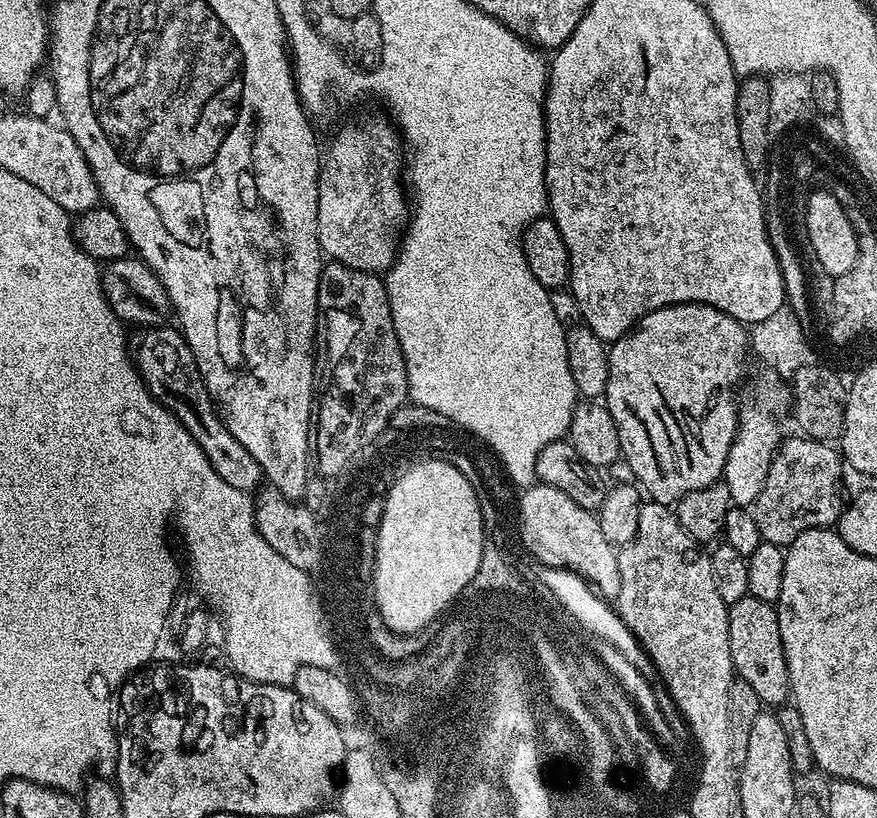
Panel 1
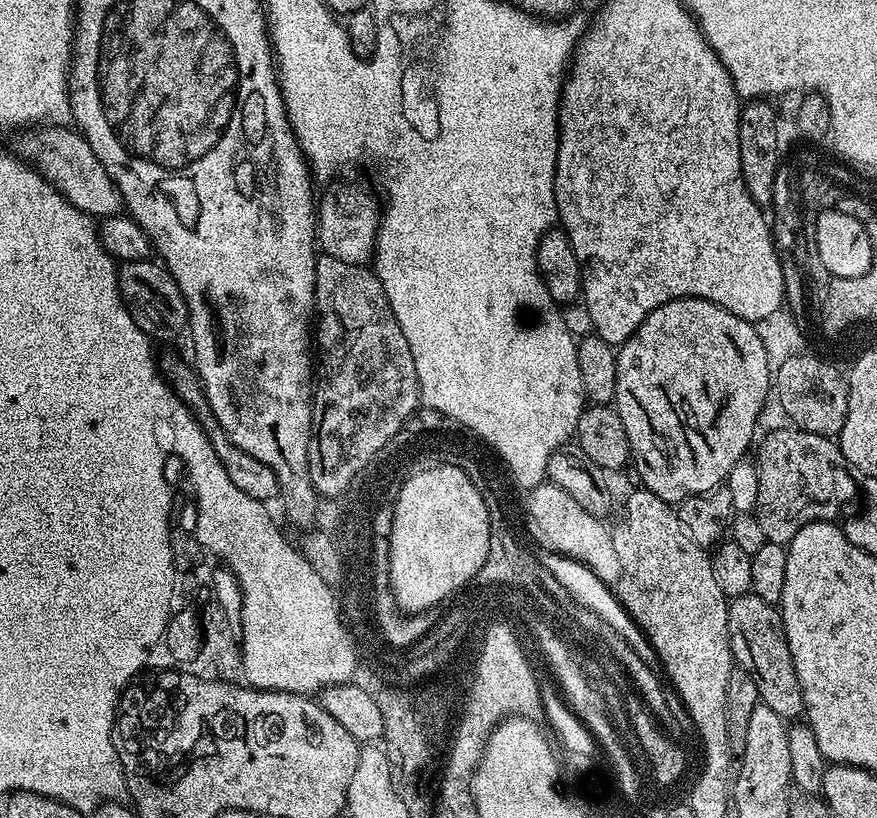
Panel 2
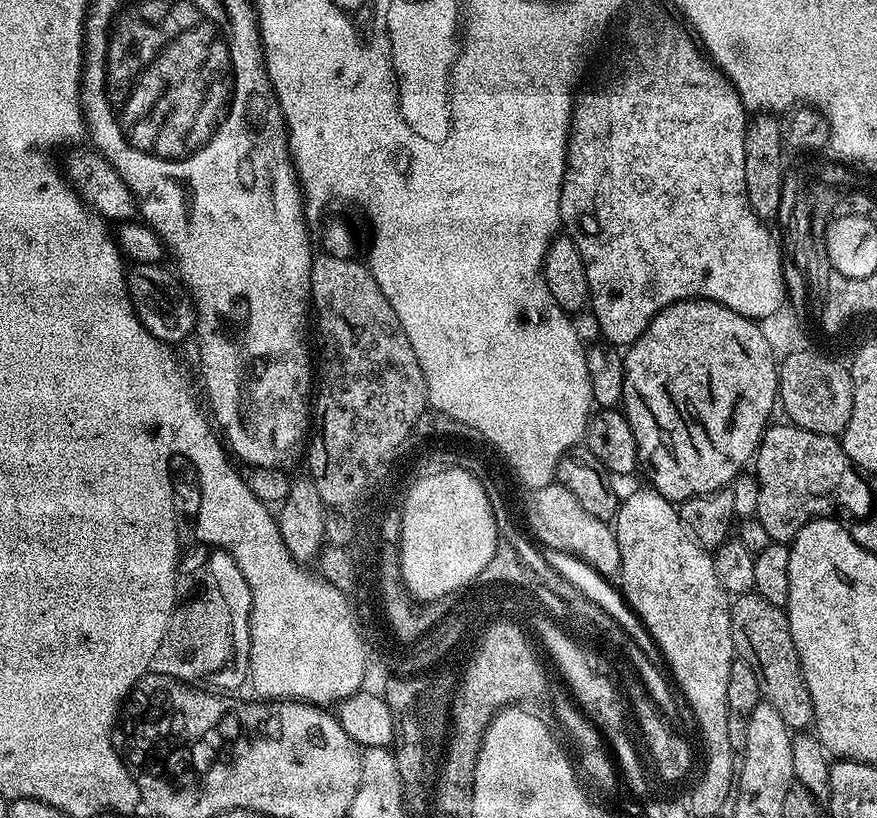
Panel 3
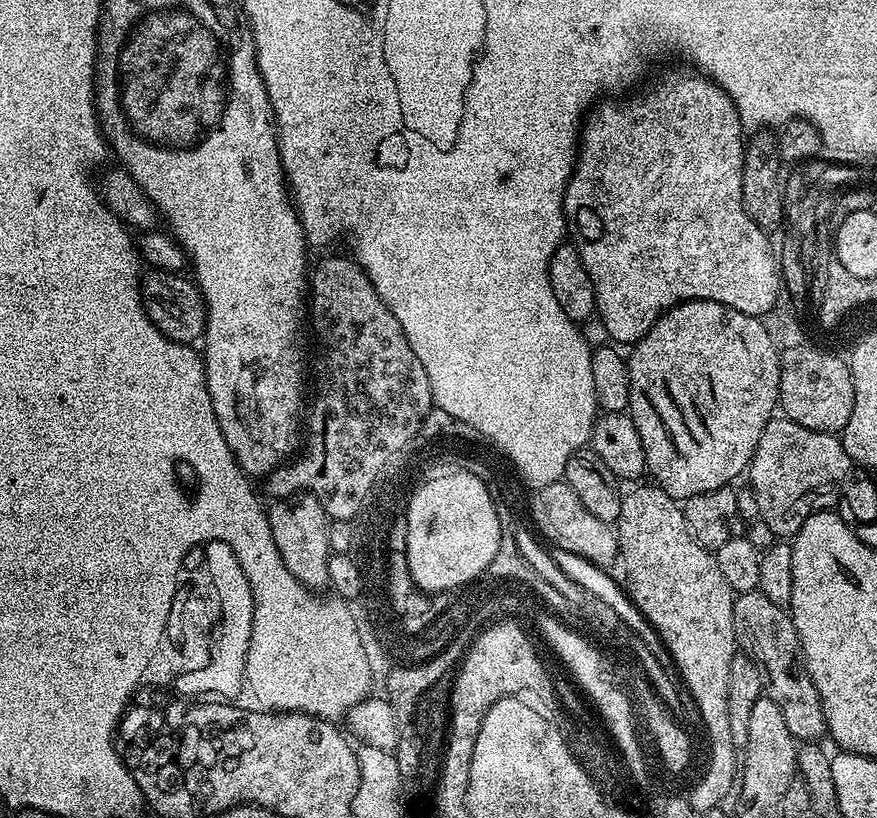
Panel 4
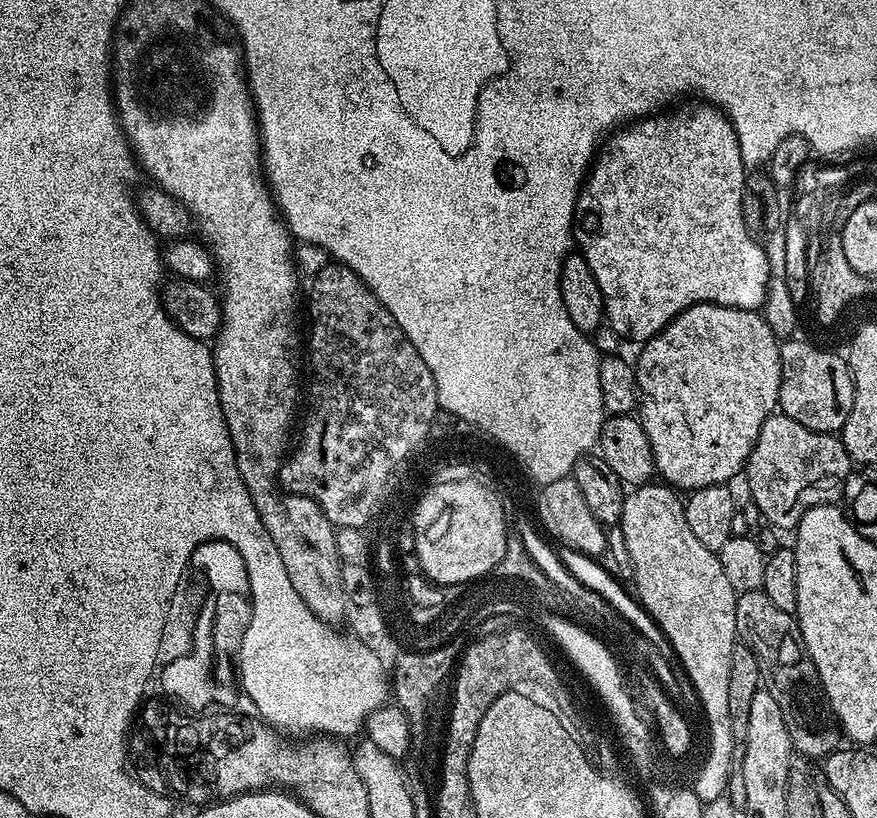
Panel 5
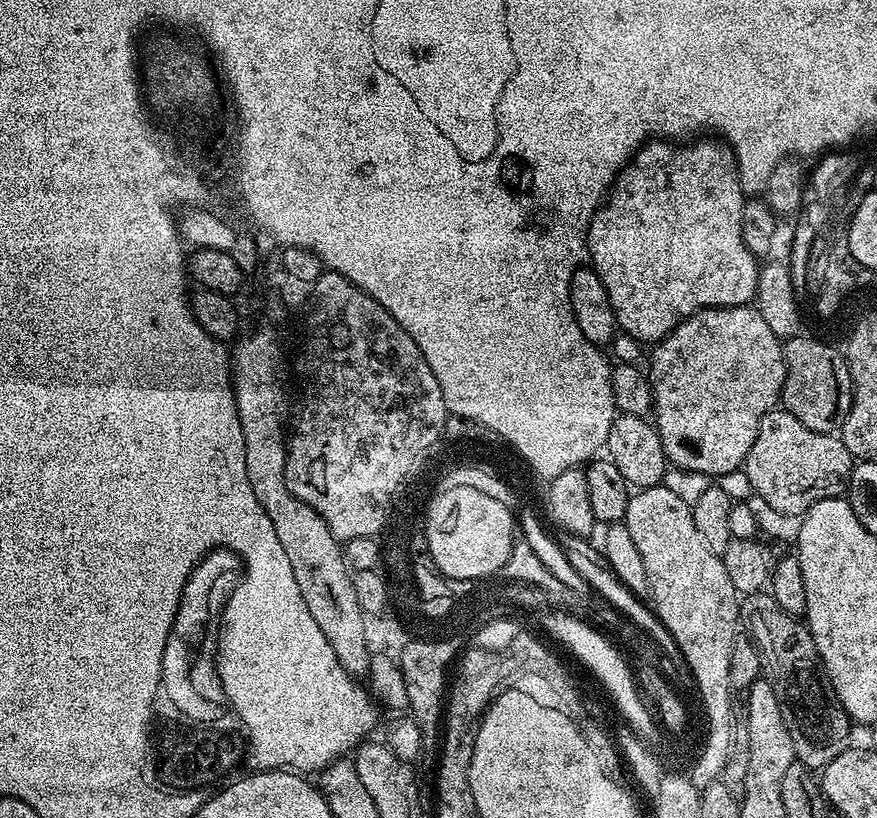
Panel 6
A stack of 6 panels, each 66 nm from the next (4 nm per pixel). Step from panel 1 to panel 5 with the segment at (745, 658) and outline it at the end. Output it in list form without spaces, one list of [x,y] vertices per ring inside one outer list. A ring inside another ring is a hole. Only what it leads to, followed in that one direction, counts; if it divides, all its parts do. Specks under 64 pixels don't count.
[[[762,590],[741,592],[736,598],[736,634],[750,650],[754,650],[754,658],[758,658],[763,687],[782,709],[782,718],[786,718],[786,730],[792,739],[793,749],[799,755],[801,752],[804,756],[826,758],[841,747],[840,726],[828,706],[828,699],[824,697],[818,670],[804,649],[795,615],[778,610],[778,606],[774,606],[774,602],[770,602]]]

